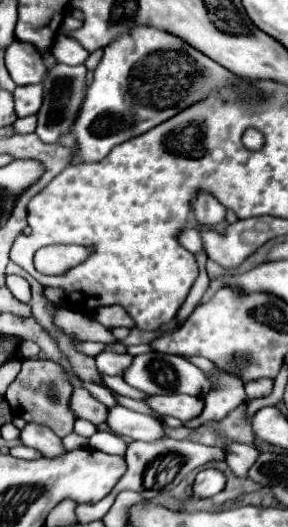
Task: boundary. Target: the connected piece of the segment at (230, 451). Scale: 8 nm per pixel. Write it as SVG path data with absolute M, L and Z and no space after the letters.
M225 439L225 461L235 475L239 477L247 475L251 463L255 463L257 457L259 457L259 451L255 447Z

